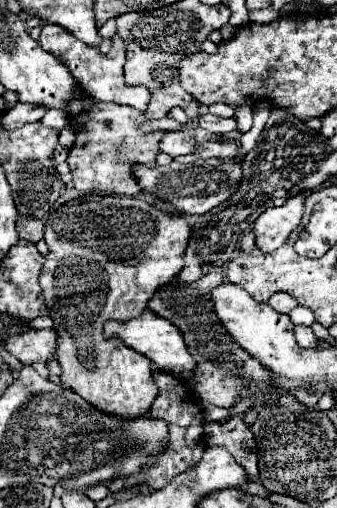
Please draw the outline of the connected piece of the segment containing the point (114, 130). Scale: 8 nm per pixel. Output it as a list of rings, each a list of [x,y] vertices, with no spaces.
[[[80,95],[76,101],[70,103],[70,107],[90,107],[88,111],[74,115],[74,127],[78,131],[78,137],[74,143],[76,147],[70,149],[70,155],[66,159],[74,187],[84,195],[138,195],[142,189],[132,175],[132,167],[156,167],[162,131],[142,133],[138,131],[138,125],[144,123],[144,113],[130,107],[96,103],[88,95]]]

